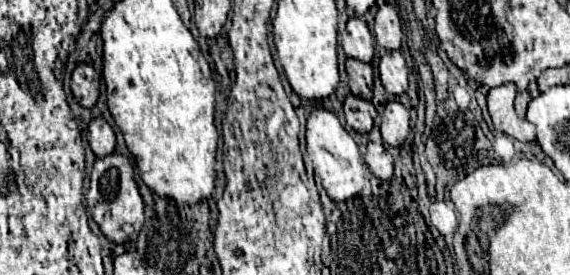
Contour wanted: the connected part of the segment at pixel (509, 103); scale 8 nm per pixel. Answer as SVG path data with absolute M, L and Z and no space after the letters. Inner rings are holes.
M508 82L496 88L490 88L488 92L488 112L492 116L494 128L514 136L520 142L532 142L536 140L536 130L528 120L520 120L514 109L514 99L517 94L516 84Z

